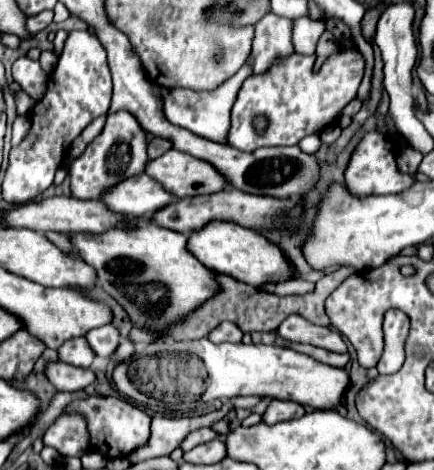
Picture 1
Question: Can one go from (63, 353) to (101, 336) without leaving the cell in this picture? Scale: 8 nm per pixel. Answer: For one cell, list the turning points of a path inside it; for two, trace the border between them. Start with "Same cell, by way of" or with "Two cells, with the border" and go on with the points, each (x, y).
Two cells, with the border (85, 336), (88, 345), (92, 348), (92, 351), (94, 351), (95, 353), (96, 359)

